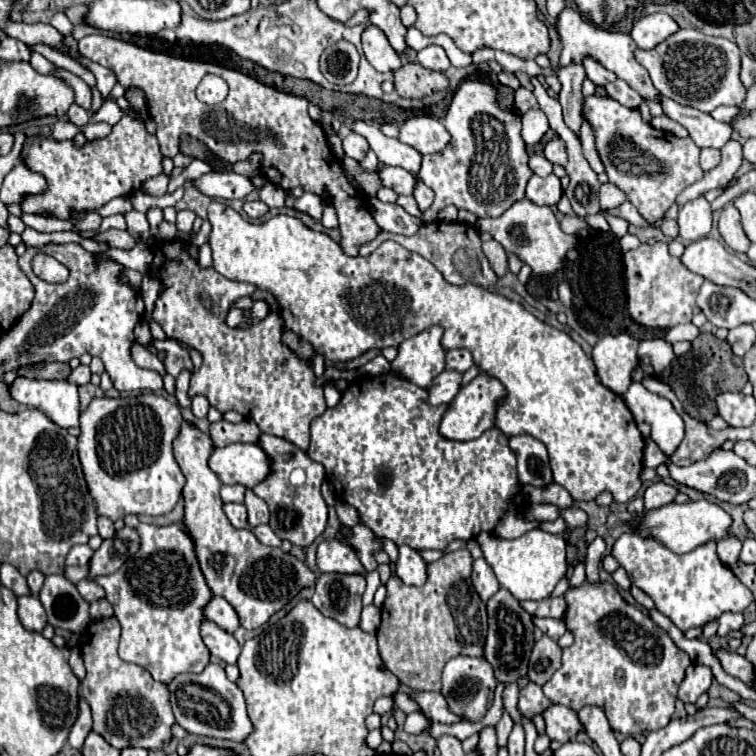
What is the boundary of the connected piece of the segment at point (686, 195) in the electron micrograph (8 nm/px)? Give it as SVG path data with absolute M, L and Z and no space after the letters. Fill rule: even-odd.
M730 140L724 148L720 148L720 152L722 152L720 164L718 164L716 168L708 170L702 180L698 180L696 184L688 186L684 192L678 194L678 198L676 198L678 208L682 208L688 200L702 196L702 194L708 192L708 190L714 190L714 188L718 188L718 186L728 184L728 182L734 178L736 170L738 170L740 164L742 164L742 146L740 146L736 140Z

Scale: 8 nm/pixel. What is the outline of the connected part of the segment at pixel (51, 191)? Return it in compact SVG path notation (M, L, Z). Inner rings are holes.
M124 116L102 140L74 146L70 140L58 142L52 136L32 136L22 148L22 162L46 178L48 188L42 194L30 194L20 202L22 212L70 220L74 212L96 212L112 198L130 196L142 184L162 174L162 154L156 136L150 136L142 122Z

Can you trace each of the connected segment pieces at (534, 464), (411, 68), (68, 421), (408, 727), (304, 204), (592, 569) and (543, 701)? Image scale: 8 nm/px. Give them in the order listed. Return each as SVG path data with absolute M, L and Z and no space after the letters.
M528 434L512 436L510 448L518 458L518 480L522 486L532 484L536 488L546 488L554 482L548 464L548 452L540 440Z
M406 62L394 72L394 88L398 96L422 100L438 92L446 92L448 78L442 72L426 70L418 62Z
M18 378L18 380L14 380L10 394L20 404L38 408L54 424L58 424L62 428L78 426L80 402L78 402L76 384L70 384L66 380Z
M412 712L412 716L406 716L404 730L408 734L422 734L426 728L428 728L428 720L422 712Z
M306 192L302 198L298 198L294 202L294 210L304 212L304 214L310 214L314 220L320 222L322 210L324 210L324 200L320 200L320 196L316 196L312 192Z
M598 536L586 550L586 574L590 580L598 580L598 566L602 562L602 556L604 556L604 550L606 550L606 544L604 540Z
M526 684L520 690L520 700L518 700L518 710L524 718L532 720L534 716L542 716L546 708L552 706L552 700L548 700L538 684Z

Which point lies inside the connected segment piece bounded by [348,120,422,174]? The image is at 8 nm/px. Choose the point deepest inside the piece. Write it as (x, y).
(391, 151)

